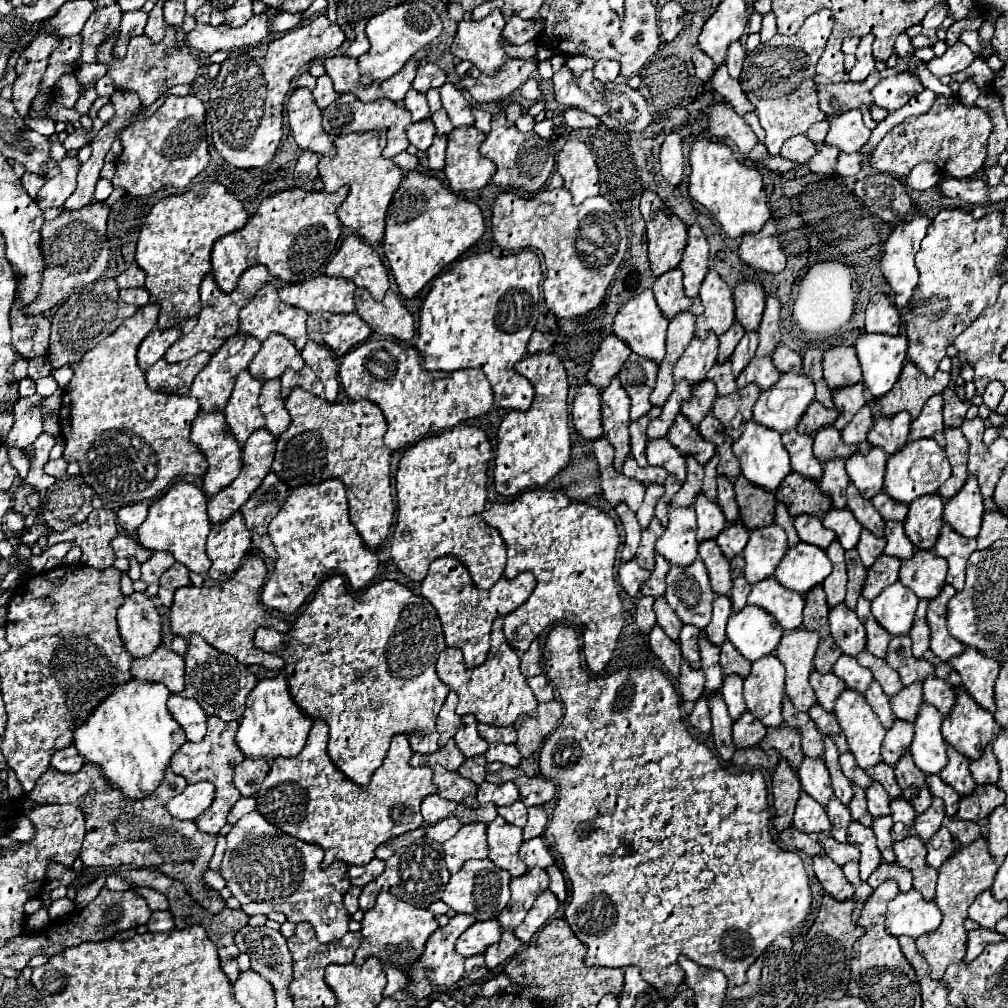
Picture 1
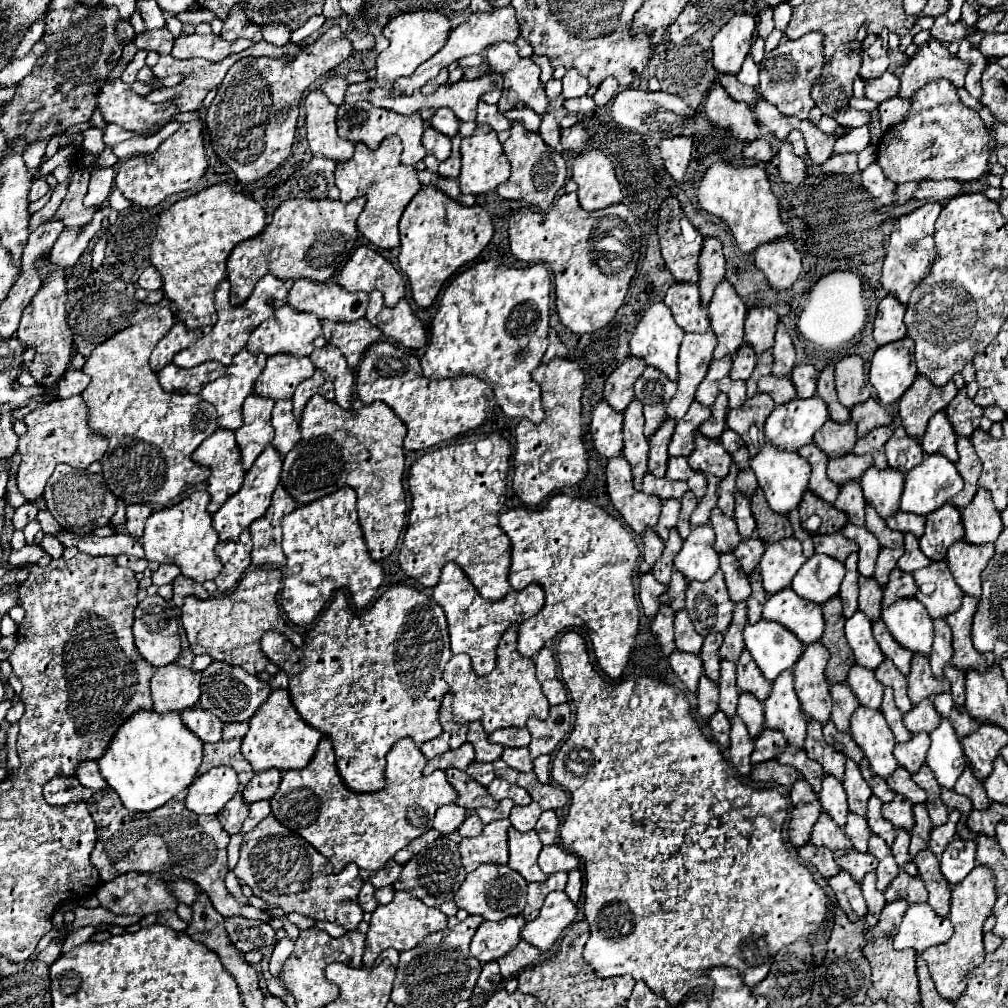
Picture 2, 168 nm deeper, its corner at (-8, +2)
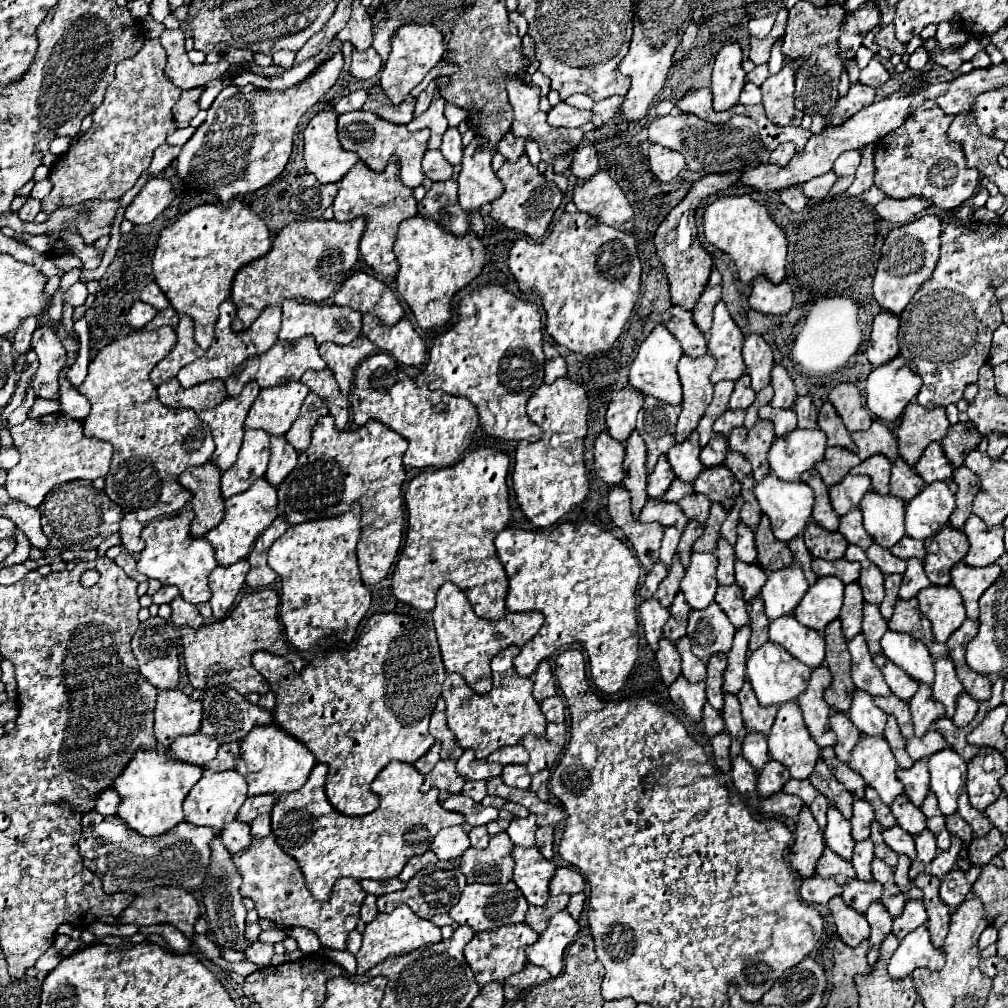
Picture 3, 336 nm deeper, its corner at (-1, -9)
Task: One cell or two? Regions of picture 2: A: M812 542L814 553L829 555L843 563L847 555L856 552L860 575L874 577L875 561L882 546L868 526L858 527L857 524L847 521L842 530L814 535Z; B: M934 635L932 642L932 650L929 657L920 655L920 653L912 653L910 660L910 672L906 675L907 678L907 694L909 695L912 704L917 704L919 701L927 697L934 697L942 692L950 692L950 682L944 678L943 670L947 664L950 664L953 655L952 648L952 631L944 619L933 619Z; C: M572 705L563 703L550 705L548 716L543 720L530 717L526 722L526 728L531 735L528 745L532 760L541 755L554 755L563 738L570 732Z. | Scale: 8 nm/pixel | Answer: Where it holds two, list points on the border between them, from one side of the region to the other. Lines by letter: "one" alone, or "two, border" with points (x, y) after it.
A: two, border (840, 530), (856, 544), (856, 553)
B: two, border (929, 657), (928, 662), (932, 673), (937, 678), (943, 677)
C: one

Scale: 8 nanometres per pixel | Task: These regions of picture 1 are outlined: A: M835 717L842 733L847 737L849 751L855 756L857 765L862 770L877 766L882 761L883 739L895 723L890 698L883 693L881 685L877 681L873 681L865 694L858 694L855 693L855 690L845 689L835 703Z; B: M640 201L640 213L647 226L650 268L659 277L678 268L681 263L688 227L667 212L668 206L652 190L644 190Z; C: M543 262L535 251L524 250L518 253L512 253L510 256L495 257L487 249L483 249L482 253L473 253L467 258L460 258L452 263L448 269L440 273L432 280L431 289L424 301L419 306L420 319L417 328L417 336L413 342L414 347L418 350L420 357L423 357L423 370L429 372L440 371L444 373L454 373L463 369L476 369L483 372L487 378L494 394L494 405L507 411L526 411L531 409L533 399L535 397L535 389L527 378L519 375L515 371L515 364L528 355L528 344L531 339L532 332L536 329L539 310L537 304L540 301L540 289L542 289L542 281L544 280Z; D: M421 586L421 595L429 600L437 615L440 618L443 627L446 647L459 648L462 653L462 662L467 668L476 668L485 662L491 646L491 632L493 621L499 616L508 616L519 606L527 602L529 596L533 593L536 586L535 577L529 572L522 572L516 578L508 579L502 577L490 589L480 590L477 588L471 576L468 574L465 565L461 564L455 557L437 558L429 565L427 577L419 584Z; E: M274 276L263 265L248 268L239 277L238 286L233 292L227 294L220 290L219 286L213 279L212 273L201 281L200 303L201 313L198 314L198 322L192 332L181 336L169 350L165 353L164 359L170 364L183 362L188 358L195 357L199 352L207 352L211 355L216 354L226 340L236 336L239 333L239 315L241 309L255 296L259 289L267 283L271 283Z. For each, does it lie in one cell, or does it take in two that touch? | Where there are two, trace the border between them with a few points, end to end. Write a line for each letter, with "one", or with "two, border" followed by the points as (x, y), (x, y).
A: two, border (864, 694), (866, 702), (887, 731)
B: one
C: one
D: one
E: one

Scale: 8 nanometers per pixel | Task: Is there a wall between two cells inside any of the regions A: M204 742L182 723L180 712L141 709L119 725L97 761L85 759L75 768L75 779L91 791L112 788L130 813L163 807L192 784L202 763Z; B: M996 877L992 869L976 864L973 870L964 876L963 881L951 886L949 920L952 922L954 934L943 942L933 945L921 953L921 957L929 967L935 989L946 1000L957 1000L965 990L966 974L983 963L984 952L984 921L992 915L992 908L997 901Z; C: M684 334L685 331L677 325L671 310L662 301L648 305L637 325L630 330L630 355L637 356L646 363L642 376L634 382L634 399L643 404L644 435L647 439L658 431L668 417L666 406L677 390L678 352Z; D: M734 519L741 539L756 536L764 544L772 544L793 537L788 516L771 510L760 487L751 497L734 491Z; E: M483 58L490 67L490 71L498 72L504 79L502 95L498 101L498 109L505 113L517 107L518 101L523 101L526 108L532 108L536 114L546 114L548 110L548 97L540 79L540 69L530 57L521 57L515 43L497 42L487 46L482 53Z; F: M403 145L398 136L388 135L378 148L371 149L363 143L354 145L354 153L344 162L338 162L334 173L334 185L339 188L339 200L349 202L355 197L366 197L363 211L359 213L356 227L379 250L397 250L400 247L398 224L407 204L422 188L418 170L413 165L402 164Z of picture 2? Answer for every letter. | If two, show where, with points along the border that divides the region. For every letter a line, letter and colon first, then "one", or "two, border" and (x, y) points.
A: two, border (96, 761), (100, 776), (108, 786)
B: one
C: two, border (646, 365), (656, 367), (668, 379), (675, 381)
D: two, border (750, 497), (749, 506), (755, 520), (755, 535)
E: one
F: one

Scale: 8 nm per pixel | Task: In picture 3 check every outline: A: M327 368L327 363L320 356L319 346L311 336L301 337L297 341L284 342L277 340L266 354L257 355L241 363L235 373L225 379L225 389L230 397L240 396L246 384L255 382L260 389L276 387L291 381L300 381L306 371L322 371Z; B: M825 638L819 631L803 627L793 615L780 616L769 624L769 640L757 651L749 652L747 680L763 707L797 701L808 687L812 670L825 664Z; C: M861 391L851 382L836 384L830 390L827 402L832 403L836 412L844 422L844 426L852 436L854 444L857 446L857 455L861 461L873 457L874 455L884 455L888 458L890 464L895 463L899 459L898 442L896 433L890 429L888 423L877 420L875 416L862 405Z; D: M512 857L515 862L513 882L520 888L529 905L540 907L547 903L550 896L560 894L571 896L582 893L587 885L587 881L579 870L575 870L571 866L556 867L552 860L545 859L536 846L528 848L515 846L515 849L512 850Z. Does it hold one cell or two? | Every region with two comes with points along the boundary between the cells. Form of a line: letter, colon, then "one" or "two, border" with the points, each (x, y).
A: one
B: two, border (768, 640), (781, 645), (813, 669)
C: two, border (875, 418), (865, 430), (855, 431), (851, 434)
D: two, border (557, 867), (548, 883), (548, 891), (551, 895)

